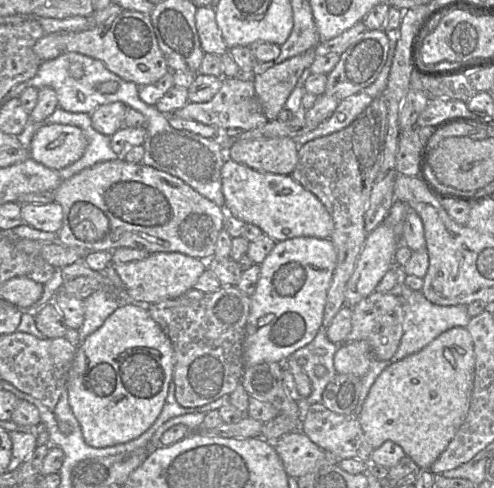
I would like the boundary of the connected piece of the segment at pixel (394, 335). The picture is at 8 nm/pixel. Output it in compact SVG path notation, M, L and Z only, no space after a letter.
M374 291L352 307L352 328L343 344L365 340L369 343L374 359L389 360L396 353L403 335L403 305L390 292Z

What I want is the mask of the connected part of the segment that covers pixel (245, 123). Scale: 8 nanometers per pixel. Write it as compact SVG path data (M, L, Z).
M222 78L221 87L211 100L200 103L188 102L171 114L182 119L213 126L221 132L229 128L240 128L243 131L252 130L268 121L255 93L253 80L242 81L237 78Z

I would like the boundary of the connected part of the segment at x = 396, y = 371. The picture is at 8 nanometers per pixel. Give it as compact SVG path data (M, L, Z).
M465 327L443 332L419 352L388 366L371 386L358 416L366 440L373 449L392 441L423 470L429 470L468 414L474 371L473 340Z

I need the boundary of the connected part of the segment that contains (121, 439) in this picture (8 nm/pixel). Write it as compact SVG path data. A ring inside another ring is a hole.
M142 304L120 305L104 324L76 349L68 374L69 405L79 422L85 442L95 448L130 442L145 433L161 414L174 373L171 341Z

